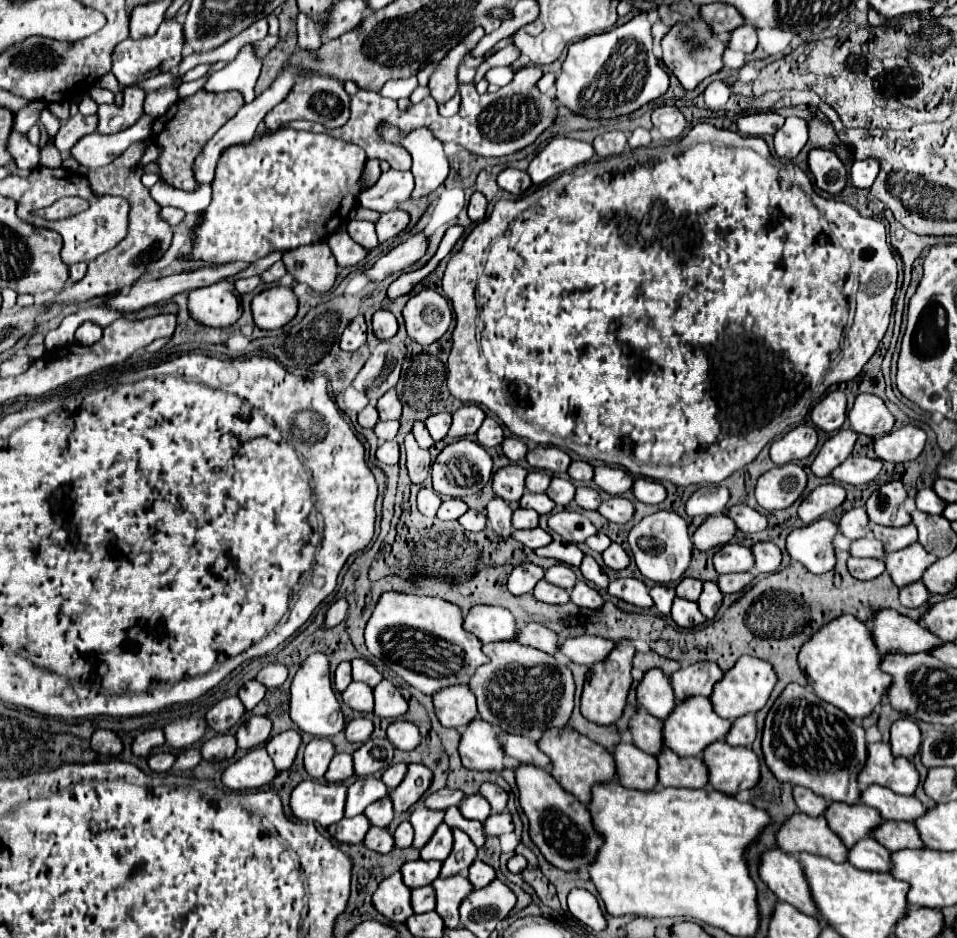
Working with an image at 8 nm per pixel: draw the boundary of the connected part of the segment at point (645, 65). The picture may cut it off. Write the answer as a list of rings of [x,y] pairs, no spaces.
[[[637,14],[611,32],[569,46],[555,86],[557,102],[587,118],[625,116],[663,96],[669,88],[669,78],[663,78],[663,68],[653,56],[653,36],[647,14]]]

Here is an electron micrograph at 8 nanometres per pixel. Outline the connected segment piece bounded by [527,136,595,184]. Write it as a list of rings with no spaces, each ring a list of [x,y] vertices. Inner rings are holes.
[[[565,136],[553,138],[529,164],[527,174],[533,184],[545,184],[553,176],[559,176],[579,164],[585,164],[595,154],[589,142],[571,140]]]

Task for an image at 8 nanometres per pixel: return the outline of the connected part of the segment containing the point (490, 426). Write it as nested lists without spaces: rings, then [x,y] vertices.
[[[485,418],[483,426],[477,432],[477,442],[485,448],[499,446],[503,442],[503,428],[495,418]]]

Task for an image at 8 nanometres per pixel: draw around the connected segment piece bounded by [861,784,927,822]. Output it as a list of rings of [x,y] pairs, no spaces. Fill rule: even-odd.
[[[877,784],[863,790],[861,800],[871,808],[877,808],[885,820],[915,822],[919,816],[927,812],[927,808],[915,796],[901,796]]]

